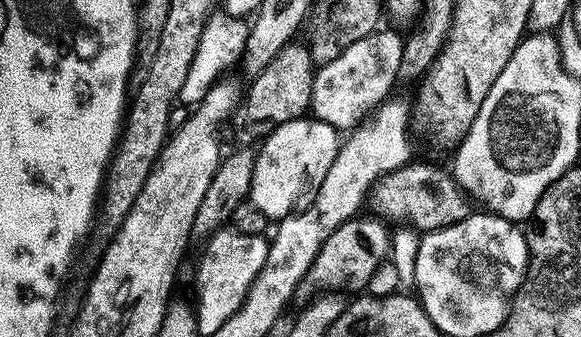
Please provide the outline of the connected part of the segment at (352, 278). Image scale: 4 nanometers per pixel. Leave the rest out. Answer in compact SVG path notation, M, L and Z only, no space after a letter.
M357 214L352 219L342 222L326 242L322 242L322 250L318 250L318 258L306 270L302 282L296 288L297 301L311 302L325 294L360 294L371 285L374 270L389 259L390 228L385 221Z

